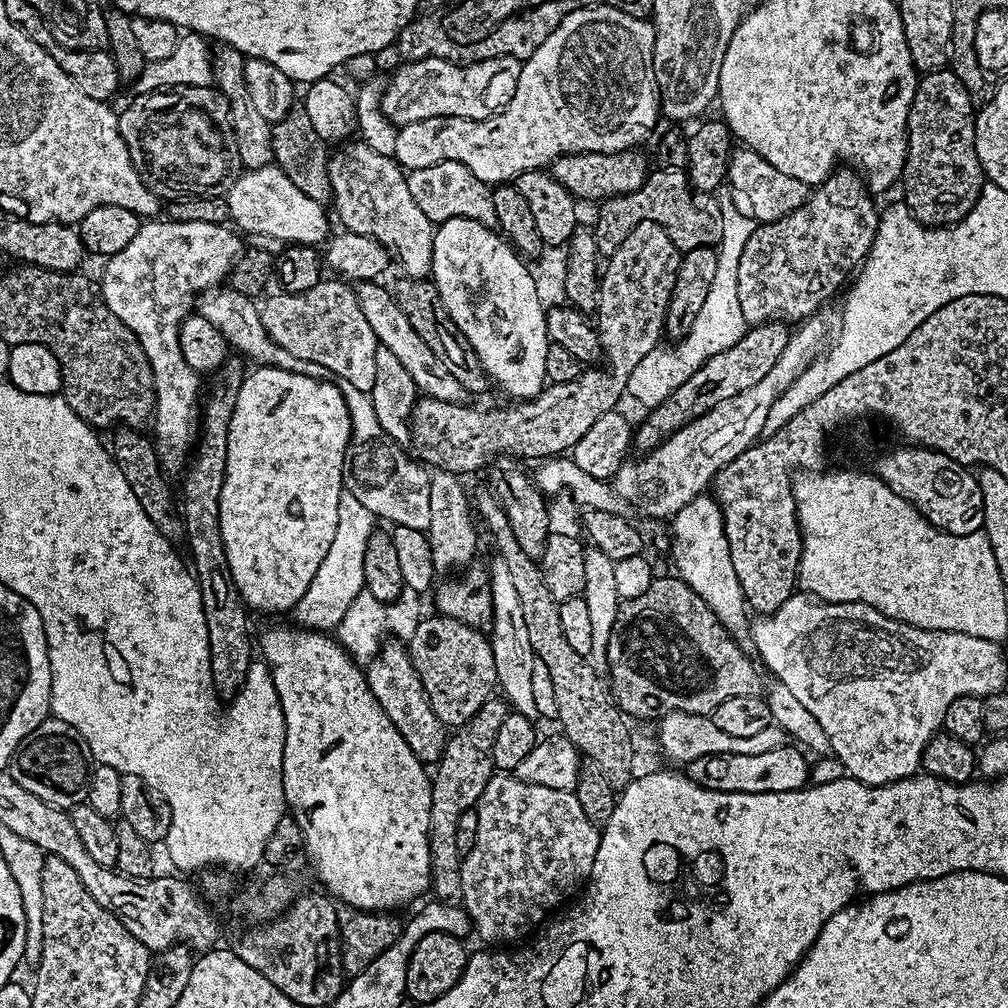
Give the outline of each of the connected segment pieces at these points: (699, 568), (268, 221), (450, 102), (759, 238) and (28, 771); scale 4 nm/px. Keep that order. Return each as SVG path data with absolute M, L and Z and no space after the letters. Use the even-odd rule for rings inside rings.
M715 495L695 496L676 516L671 517L672 558L676 562L675 571L714 610L714 614L726 626L735 640L747 641L750 636L750 609L744 602L742 586L738 574L734 572L734 562L724 529L724 511Z
M269 166L241 171L232 183L231 190L226 193L226 199L232 215L231 223L241 233L270 236L288 244L317 242L316 240L324 242L329 239L325 205L302 194L302 190L298 190L298 186L294 186L294 182L290 182L290 178L286 178L284 171L278 167Z
M431 56L401 65L396 73L391 73L380 106L386 119L395 126L439 116L484 120L503 112L510 98L514 98L521 61L514 56L499 56L479 60L477 64L451 64L449 60Z
M844 166L839 170L833 171L832 175L826 179L826 190L822 190L818 194L818 198L814 198L814 202L810 202L810 206L802 205L801 208L794 210L790 215L783 216L781 220L778 220L778 226L760 224L753 227L750 234L750 242L746 246L746 250L742 250L742 258L738 262L738 302L742 306L744 319L749 325L766 324L775 321L777 318L784 318L787 312L800 312L803 308L810 307L827 288L836 288L840 283L843 285L859 269L860 265L864 263L864 257L868 255L866 246L872 246L872 238L866 238L866 232L862 230L862 224L864 224L864 220L862 220L864 218L862 216L862 196L869 195L861 173L853 170L851 167Z
M49 718L20 743L12 756L10 771L14 782L18 782L22 790L30 790L34 798L42 798L42 802L55 808L70 810L75 804L87 801L88 778L93 767L94 761L82 734L66 722Z

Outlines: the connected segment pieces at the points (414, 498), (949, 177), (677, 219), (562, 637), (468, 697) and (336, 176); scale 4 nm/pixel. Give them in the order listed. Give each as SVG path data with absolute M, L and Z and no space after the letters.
M345 380L339 381L342 398L346 398L348 413L352 419L352 433L348 449L344 455L344 491L354 494L366 510L370 510L373 517L385 516L389 520L389 525L410 526L414 530L427 533L430 526L430 475L429 469L424 464L417 462L409 453L404 453L405 449L397 444L386 430L382 430L382 422L378 422L378 414L374 414L371 395L362 390L358 390L352 383Z
M945 66L936 69L935 72L925 72L917 79L916 93L911 104L907 105L906 111L908 153L902 177L903 203L908 205L915 220L927 224L930 228L957 224L972 209L974 202L980 196L981 188L986 183L984 171L978 162L978 150L974 146L976 112L972 104L972 96L951 69Z
M656 168L649 171L643 186L636 192L617 196L611 203L601 203L599 208L594 231L596 245L604 258L613 256L618 246L626 242L626 234L630 234L630 230L644 220L662 226L662 230L670 234L670 242L674 242L674 246L681 253L689 252L691 248L719 245L722 238L722 210L719 199L711 192L697 192L688 180L687 171L678 168Z
M483 490L484 492L480 492L477 494L475 493L474 496L474 508L477 513L480 512L482 515L484 515L484 520L486 523L488 523L488 528L490 531L492 531L492 536L494 539L496 539L496 548L498 551L498 558L504 562L506 562L506 566L510 570L510 575L512 577L512 581L514 581L514 587L516 587L516 591L518 593L518 602L522 606L522 614L524 615L525 621L526 621L526 630L530 630L530 646L534 650L534 654L536 655L536 658L541 659L542 662L546 662L546 667L548 670L550 670L550 677L551 681L554 684L554 698L556 701L558 701L558 714L556 715L556 720L558 721L558 724L561 724L563 735L568 737L568 741L576 747L579 752L581 752L585 757L588 756L590 759L589 761L594 762L595 767L599 768L600 772L602 774L606 774L606 782L610 782L610 786L614 790L623 790L627 788L628 783L632 781L634 778L634 771L632 772L632 732L630 729L628 729L629 721L626 719L623 712L620 711L619 708L616 707L616 701L613 699L613 697L610 695L609 689L606 687L604 689L604 684L602 681L600 681L600 676L595 667L590 663L589 657L583 656L582 654L578 654L578 650L574 650L570 646L570 641L566 639L566 633L562 630L562 614L560 613L560 601L556 600L554 598L554 594L550 594L550 589L546 586L546 582L542 578L542 574L540 573L540 565L537 563L537 561L532 560L530 558L530 554L525 554L524 551L522 551L522 546L518 546L518 541L514 538L514 530L510 530L510 518L506 518L506 512L502 510L502 506L496 501L495 496L492 495L491 491Z
M431 615L415 621L406 647L438 718L445 726L459 726L474 718L497 691L492 641L483 631L471 628L469 624L449 616Z
M348 142L337 147L328 157L328 174L332 187L331 203L336 204L336 212L340 215L341 222L344 223L341 225L347 231L374 238L379 244L383 244L385 248L391 250L395 259L396 256L400 259L400 264L404 267L403 275L405 277L413 280L425 279L432 270L434 225L430 218L426 218L426 214L422 214L418 202L414 202L414 197L410 194L405 169L401 168L393 157L378 154L378 151L372 150L366 143L352 143Z

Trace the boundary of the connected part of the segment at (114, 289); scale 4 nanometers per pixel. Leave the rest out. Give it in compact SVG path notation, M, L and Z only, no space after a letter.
M152 218L141 223L138 234L134 234L134 239L127 244L126 250L107 257L105 264L108 265L105 266L104 273L98 276L100 293L106 306L110 306L110 310L114 310L114 315L122 318L122 322L135 334L148 359L154 393L151 435L154 437L156 452L160 456L160 465L168 474L173 474L172 472L180 474L185 471L201 429L201 377L193 368L186 366L186 358L182 358L180 324L190 314L191 308L188 307L192 304L192 295L195 292L207 293L229 279L232 264L240 257L242 251L239 238L241 239L231 227L223 224Z

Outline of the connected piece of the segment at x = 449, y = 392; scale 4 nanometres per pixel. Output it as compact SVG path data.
M361 280L355 285L354 291L360 300L362 314L366 314L366 322L370 322L370 328L374 330L379 347L390 349L402 361L402 366L406 366L410 378L414 378L417 389L423 395L458 404L469 399L470 394L462 382L458 382L458 378L454 378L454 374L450 374L448 367L440 361L438 354L434 354L434 350L430 350L430 346L418 338L418 330L410 326L410 321L406 319L406 314L402 314L395 295L389 289L387 292L376 280Z

